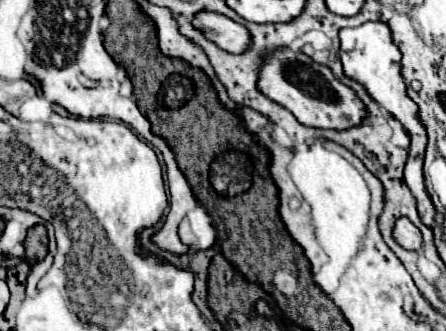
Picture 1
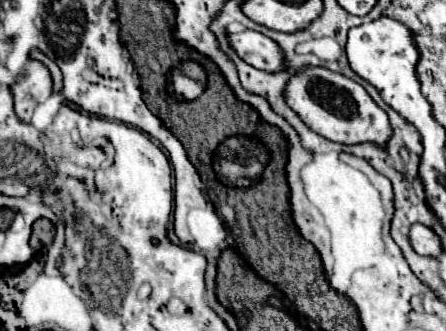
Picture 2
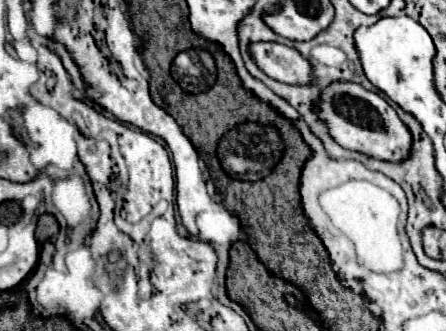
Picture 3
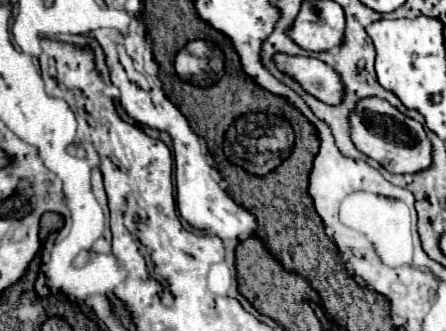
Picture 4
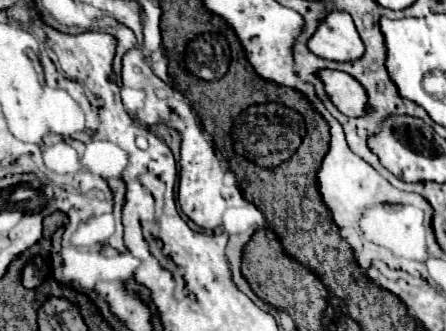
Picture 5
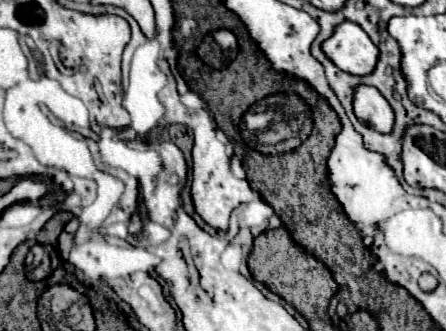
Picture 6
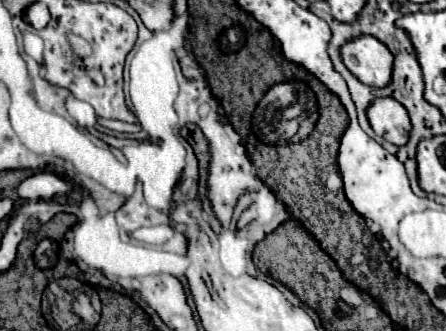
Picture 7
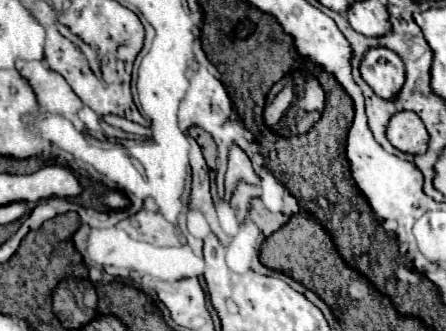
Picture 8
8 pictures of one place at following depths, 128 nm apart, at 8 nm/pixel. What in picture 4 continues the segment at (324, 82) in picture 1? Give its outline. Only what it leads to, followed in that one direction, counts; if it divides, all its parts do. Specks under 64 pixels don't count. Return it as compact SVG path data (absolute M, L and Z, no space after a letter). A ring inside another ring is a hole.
M368 96L356 104L350 120L352 144L366 154L368 158L382 164L388 172L394 174L412 174L430 166L430 142L424 132L424 126L406 114L398 112L388 100Z

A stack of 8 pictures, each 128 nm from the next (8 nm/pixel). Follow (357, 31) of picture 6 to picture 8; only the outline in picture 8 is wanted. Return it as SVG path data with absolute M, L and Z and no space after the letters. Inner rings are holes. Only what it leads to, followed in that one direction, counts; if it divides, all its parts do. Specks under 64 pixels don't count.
M368 48L360 62L364 82L380 96L394 98L404 84L404 64L396 52L388 48Z

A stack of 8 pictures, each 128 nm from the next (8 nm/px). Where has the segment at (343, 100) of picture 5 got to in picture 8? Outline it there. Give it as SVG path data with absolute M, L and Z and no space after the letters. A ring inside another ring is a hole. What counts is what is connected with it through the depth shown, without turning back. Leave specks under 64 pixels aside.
M396 112L388 120L388 142L408 154L422 154L426 152L428 132L422 120L414 112Z

